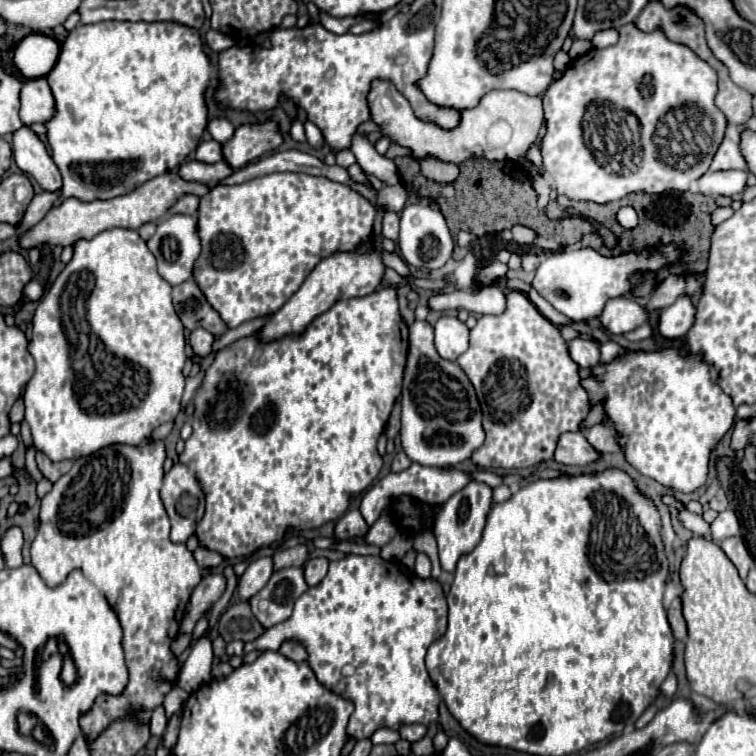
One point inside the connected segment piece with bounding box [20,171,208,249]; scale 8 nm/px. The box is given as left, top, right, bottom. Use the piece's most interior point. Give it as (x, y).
(73, 220)

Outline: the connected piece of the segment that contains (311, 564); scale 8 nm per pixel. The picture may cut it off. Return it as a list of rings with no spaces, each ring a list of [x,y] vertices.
[[[312,557],[306,561],[306,583],[308,585],[318,585],[326,573],[328,573],[330,561],[326,557]]]

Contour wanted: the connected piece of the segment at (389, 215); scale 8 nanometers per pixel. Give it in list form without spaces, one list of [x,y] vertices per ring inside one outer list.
[[[384,209],[384,215],[382,215],[382,237],[398,241],[398,231],[400,231],[398,213],[394,213],[390,209]]]

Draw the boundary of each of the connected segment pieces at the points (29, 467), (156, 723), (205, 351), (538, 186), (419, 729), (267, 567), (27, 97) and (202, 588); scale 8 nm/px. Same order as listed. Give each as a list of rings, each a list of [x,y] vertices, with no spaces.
[[[30,445],[28,449],[26,449],[26,455],[25,455],[25,468],[28,471],[28,473],[31,475],[31,477],[36,481],[40,481],[40,479],[43,478],[43,475],[40,473],[36,459],[36,448],[33,445]]]
[[[156,707],[152,717],[150,717],[150,733],[156,737],[162,737],[166,731],[166,715],[164,715],[164,707]]]
[[[198,327],[190,333],[190,339],[188,339],[190,347],[194,349],[194,353],[198,353],[200,357],[208,357],[210,355],[210,349],[212,349],[212,343],[214,343],[214,337],[210,331]]]
[[[540,175],[533,178],[532,186],[537,194],[538,208],[544,211],[548,202],[550,201],[549,195],[551,192],[551,187]]]
[[[412,723],[412,725],[400,725],[400,735],[402,735],[402,739],[408,739],[410,743],[414,743],[414,741],[418,741],[418,739],[422,739],[424,735],[426,735],[426,727],[424,725],[420,725],[420,723]]]
[[[260,557],[254,563],[250,563],[244,575],[240,577],[240,597],[248,601],[254,593],[258,593],[268,583],[272,571],[274,571],[272,557]]]
[[[44,77],[26,79],[20,91],[19,115],[22,123],[42,123],[46,117],[50,117],[50,113],[54,113],[54,97],[48,81]]]
[[[210,573],[208,577],[202,577],[202,581],[198,583],[196,591],[192,593],[192,597],[188,601],[188,607],[186,607],[182,625],[180,625],[180,633],[190,635],[196,621],[200,619],[200,615],[208,607],[212,607],[222,597],[224,591],[226,591],[226,577],[222,573]]]

